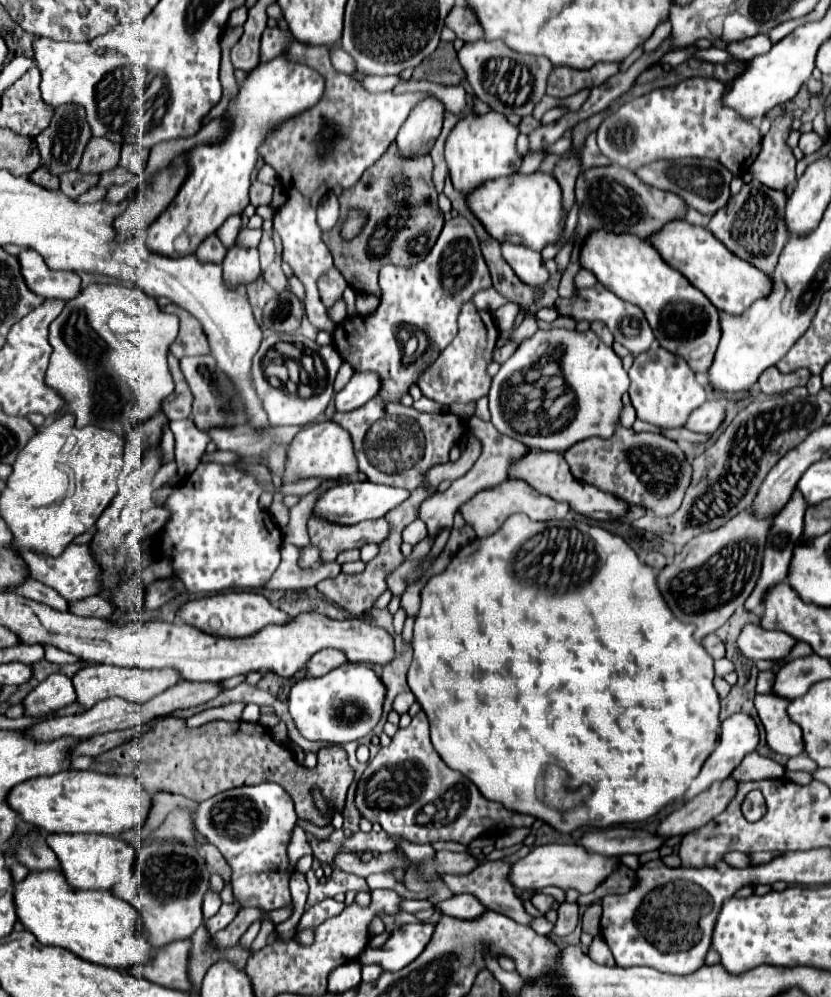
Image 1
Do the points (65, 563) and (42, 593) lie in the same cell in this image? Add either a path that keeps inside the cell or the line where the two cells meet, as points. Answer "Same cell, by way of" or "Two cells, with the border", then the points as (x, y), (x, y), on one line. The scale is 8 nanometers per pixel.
Two cells, with the border (30, 576), (52, 587), (61, 597), (64, 597), (64, 600), (70, 603)

